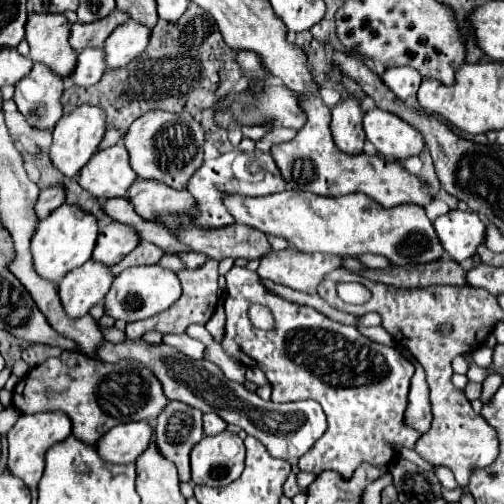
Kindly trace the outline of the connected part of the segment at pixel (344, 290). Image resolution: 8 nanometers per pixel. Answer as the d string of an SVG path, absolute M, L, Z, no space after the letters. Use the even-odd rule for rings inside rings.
M339 283L337 291L339 291L339 297L343 301L347 301L347 303L361 305L361 303L365 303L369 299L369 291L361 283Z

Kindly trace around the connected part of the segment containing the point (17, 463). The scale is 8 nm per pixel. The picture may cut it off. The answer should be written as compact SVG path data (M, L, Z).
M43 411L33 415L21 415L19 421L11 427L7 439L9 439L9 473L23 479L31 489L37 487L43 469L45 469L45 451L67 439L71 435L71 419L61 411Z

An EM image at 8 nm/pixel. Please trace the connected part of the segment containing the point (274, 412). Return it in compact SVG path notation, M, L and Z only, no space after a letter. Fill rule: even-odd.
M127 339L123 343L105 341L105 343L99 343L95 357L105 363L115 363L125 357L141 361L163 383L165 395L169 399L183 401L195 409L201 409L203 413L209 413L213 403L213 411L223 421L227 421L229 425L241 427L247 435L257 437L273 457L285 459L291 465L297 465L299 457L311 449L311 445L325 433L325 427L327 427L325 413L317 401L297 401L297 403L285 403L285 405L263 401L257 393L247 391L241 383L227 379L215 363L193 361L165 343L151 345L143 339Z

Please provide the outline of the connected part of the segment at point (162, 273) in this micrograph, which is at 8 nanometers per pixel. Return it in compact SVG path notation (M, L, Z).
M139 265L125 269L119 277L115 277L109 293L105 295L105 313L113 319L141 321L165 311L181 297L181 283L177 273L163 269L161 265Z

